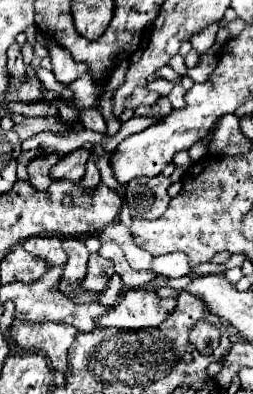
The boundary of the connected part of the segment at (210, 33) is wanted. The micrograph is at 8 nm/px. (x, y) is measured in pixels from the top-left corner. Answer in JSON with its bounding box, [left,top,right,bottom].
[193,25,217,53]

